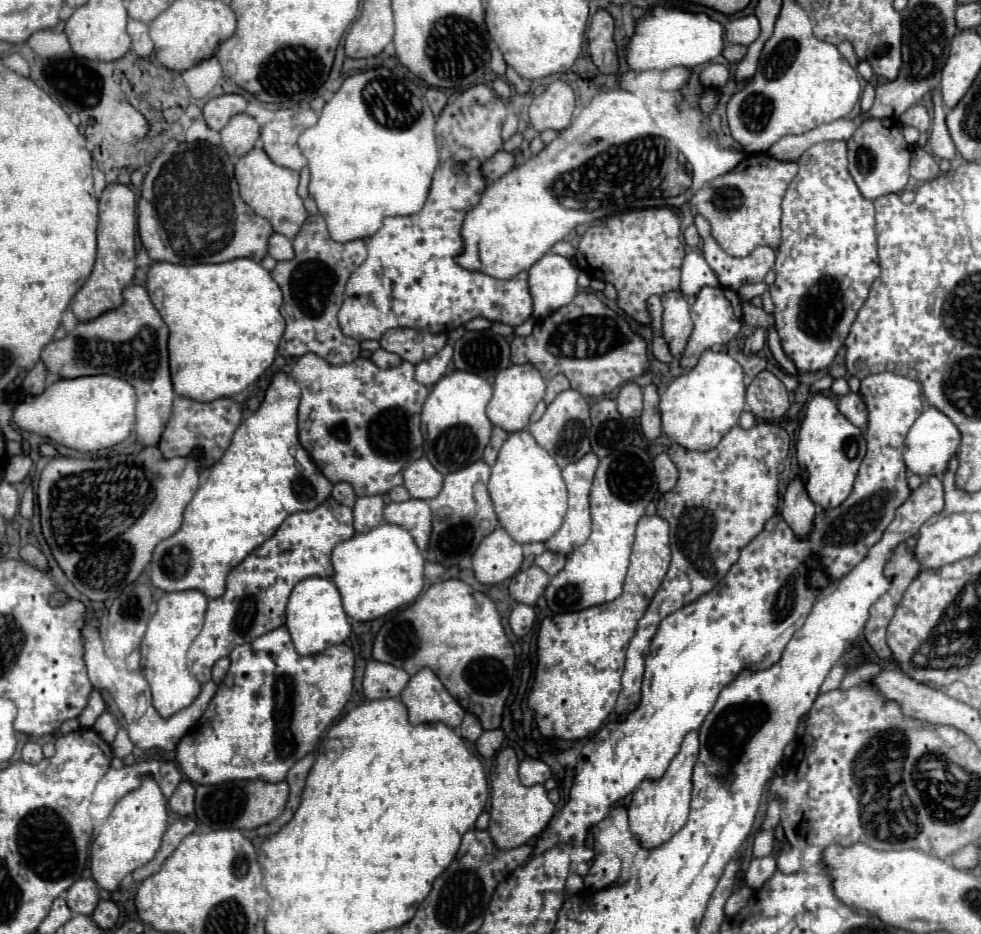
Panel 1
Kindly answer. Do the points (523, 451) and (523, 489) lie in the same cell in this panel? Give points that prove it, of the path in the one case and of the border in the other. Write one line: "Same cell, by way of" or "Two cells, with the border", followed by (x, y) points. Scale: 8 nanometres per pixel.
Same cell, by way of (524, 470)

